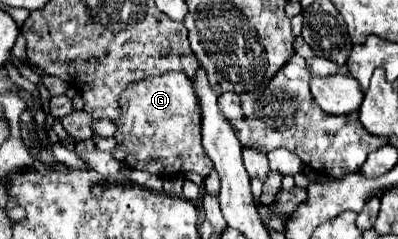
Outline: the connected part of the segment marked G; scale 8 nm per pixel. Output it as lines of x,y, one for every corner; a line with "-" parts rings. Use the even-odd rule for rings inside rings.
167,71
159,77
131,83
131,87
125,87
123,95
119,95
119,109
121,117
119,123
115,123
117,145
111,149
117,161
159,177
189,171
201,177
209,175
213,163
203,155
203,145
199,143
199,101
185,73

